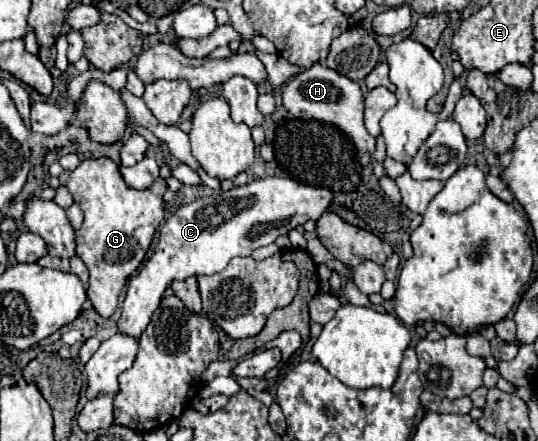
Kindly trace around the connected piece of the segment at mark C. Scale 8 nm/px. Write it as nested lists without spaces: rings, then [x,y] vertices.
[[[263,177],[243,187],[221,191],[215,197],[199,197],[181,205],[161,227],[157,249],[145,263],[145,269],[129,279],[119,331],[139,337],[173,279],[215,275],[233,257],[251,257],[255,249],[275,243],[277,237],[289,235],[291,229],[305,225],[309,219],[317,221],[329,203],[329,189],[309,187],[289,177]]]

